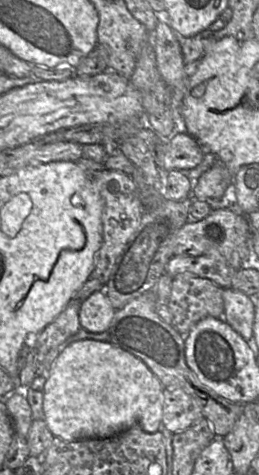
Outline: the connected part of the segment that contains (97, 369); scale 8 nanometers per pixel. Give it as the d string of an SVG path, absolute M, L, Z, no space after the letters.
M86 339L71 343L70 345L61 349L58 357L52 365L51 371L45 375L46 382L44 385L43 395L44 420L54 437L60 438L64 441L95 438L104 439L110 438L134 426L138 426L146 433L155 433L159 431L158 429L162 424L163 385L142 360L133 354L110 344L109 342Z

